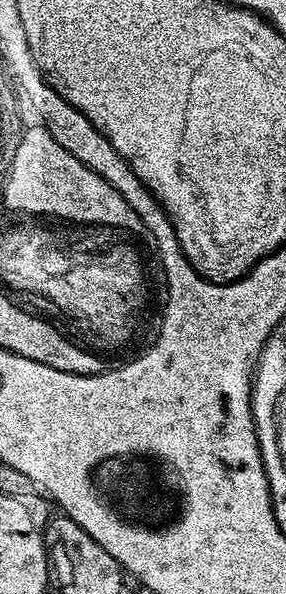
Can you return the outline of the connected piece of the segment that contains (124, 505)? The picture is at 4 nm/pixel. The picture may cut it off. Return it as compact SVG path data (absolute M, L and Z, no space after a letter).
M129 450L127 460L99 460L87 470L87 482L95 490L95 498L123 522L123 526L143 526L147 534L161 534L177 512L181 490L177 474L167 458L151 454L151 450Z

